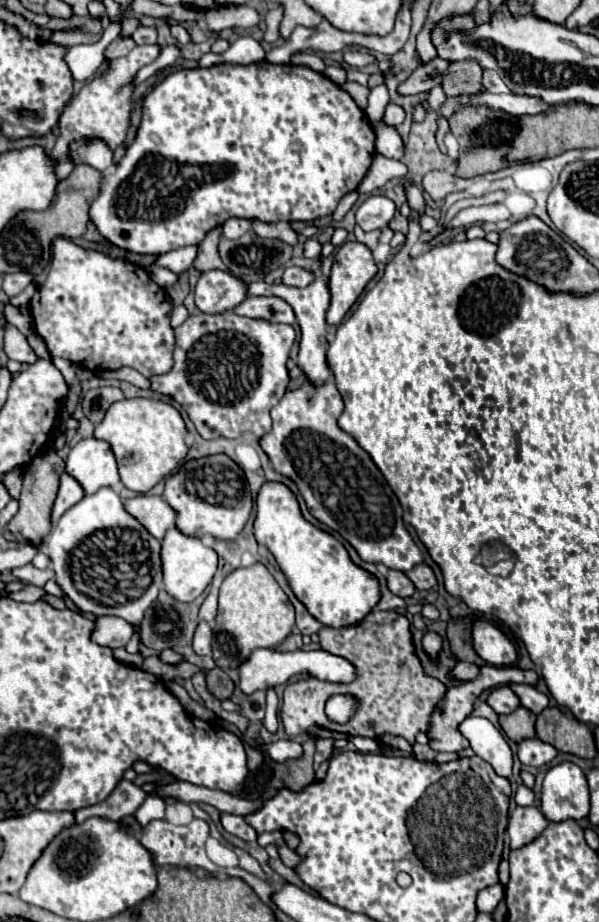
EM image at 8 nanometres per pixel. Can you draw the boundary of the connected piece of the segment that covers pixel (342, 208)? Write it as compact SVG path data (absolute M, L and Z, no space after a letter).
M349 192L347 196L343 196L341 198L341 202L339 202L339 206L337 206L337 210L333 212L333 220L341 220L349 210L351 210L351 206L355 204L355 200L357 200L357 192Z

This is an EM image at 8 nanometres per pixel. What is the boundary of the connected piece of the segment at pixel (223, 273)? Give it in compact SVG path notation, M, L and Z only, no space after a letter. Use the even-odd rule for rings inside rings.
M227 270L203 272L195 286L195 304L201 312L221 314L247 298L247 284Z

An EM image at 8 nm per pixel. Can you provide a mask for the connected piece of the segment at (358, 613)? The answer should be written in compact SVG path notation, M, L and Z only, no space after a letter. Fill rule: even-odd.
M265 482L261 486L257 494L255 538L275 556L293 594L305 604L309 614L325 626L341 628L357 624L381 600L377 578L353 564L339 540L303 518L295 494L285 484Z

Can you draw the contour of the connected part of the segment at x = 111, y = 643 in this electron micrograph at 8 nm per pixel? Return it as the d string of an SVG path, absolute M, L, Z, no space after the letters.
M101 616L95 622L93 642L107 646L107 648L119 648L125 646L133 636L133 626L125 622L123 618L107 618Z

